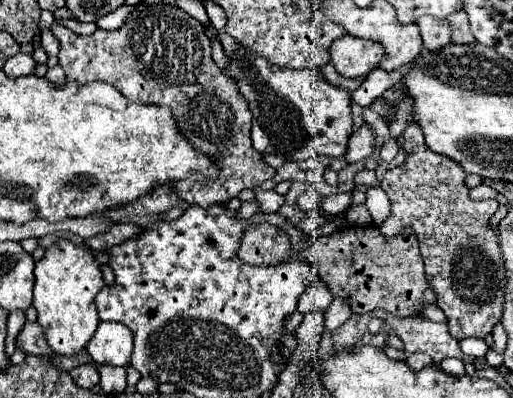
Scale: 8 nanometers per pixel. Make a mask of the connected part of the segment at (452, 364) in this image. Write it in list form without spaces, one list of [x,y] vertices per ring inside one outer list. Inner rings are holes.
[[[448,357],[440,363],[440,369],[446,371],[448,375],[454,375],[454,377],[462,377],[466,371],[464,371],[464,363],[460,359],[454,359],[454,357]]]

